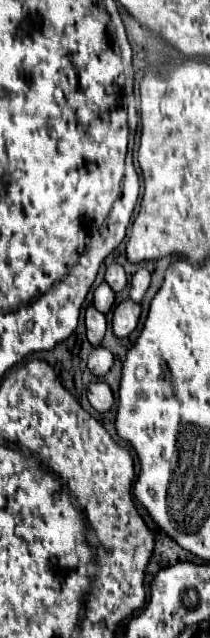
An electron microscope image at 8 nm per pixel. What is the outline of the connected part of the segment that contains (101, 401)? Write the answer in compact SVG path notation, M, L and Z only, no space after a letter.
M97 381L97 383L91 383L89 385L89 393L87 393L87 399L91 403L91 407L99 413L105 413L113 407L115 403L115 397L113 397L113 391L111 387L105 383L105 381Z

